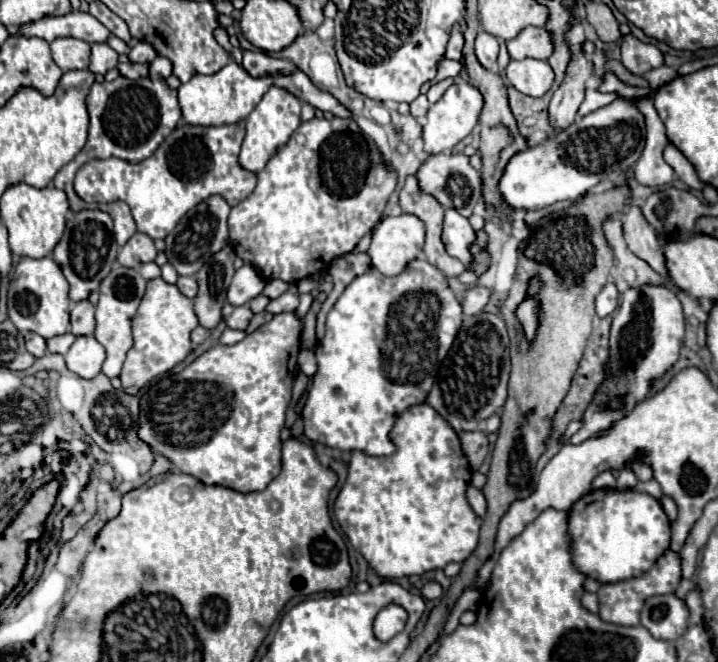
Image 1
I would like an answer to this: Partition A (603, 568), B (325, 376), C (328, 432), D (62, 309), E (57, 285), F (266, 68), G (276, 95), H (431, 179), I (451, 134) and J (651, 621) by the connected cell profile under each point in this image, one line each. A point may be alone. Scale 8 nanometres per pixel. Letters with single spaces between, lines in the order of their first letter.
A
B C
D E
F
G
H
I
J

